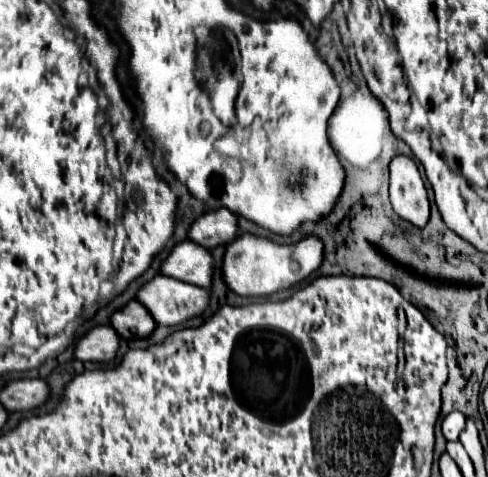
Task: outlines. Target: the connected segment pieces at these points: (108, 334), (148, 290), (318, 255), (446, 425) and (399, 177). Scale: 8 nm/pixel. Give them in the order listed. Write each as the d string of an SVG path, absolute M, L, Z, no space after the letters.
M94 326L88 334L84 334L76 348L74 356L78 360L92 360L92 362L108 362L116 356L118 348L118 334L110 326Z
M154 276L152 280L148 280L138 292L136 292L136 300L150 312L150 316L154 318L154 322L158 326L176 326L182 324L198 314L202 314L208 306L208 290L180 282L176 278L168 278L168 276Z
M242 234L226 246L222 260L222 280L238 296L270 296L278 290L302 282L322 262L322 242L314 236L304 238L296 246L278 246L272 240L254 234Z
M450 412L450 414L444 418L444 422L442 422L442 434L444 434L444 438L446 438L446 440L458 440L460 430L464 428L464 422L466 422L464 414L460 414L460 412Z
M396 156L390 162L390 202L402 220L418 228L426 226L430 218L428 194L416 162L408 156Z

